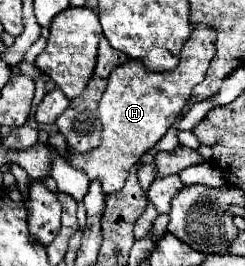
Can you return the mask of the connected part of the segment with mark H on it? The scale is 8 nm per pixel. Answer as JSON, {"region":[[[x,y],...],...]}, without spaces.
{"region":[[[197,25],[189,43],[183,47],[181,63],[173,71],[151,71],[139,59],[129,59],[125,65],[117,67],[109,75],[109,85],[99,101],[99,115],[103,123],[101,145],[89,153],[67,151],[65,159],[69,165],[87,173],[91,181],[101,179],[105,193],[119,191],[139,157],[155,147],[157,141],[175,123],[175,119],[183,113],[187,101],[191,99],[193,87],[205,79],[205,71],[215,57],[215,43],[215,29]]]}

